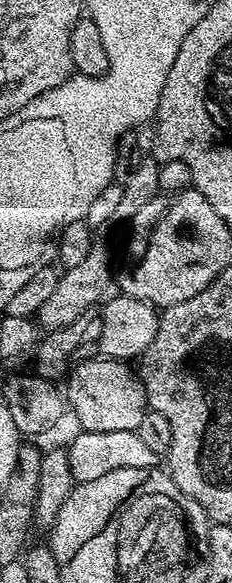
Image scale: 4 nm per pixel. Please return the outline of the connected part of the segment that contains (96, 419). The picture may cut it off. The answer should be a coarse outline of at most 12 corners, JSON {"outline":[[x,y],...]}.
{"outline":[[85,358],[64,398],[85,432],[137,430],[147,412],[135,367]]}

